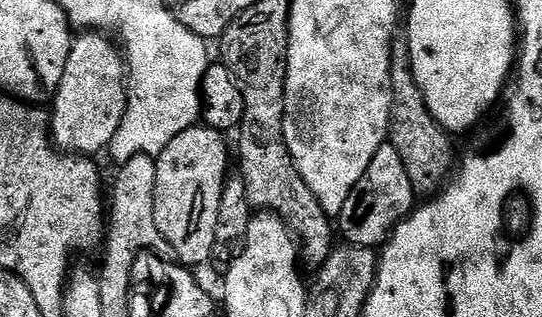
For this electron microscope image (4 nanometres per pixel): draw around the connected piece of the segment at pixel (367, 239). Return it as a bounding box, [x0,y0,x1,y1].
[339,142,415,249]

